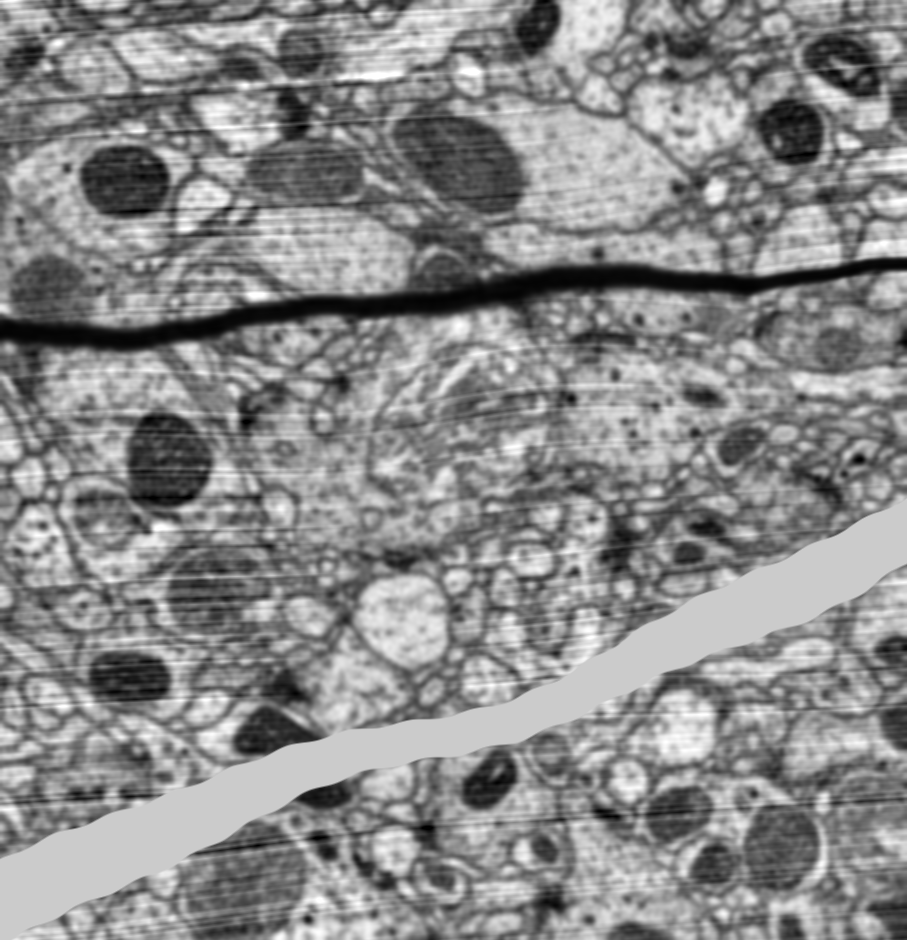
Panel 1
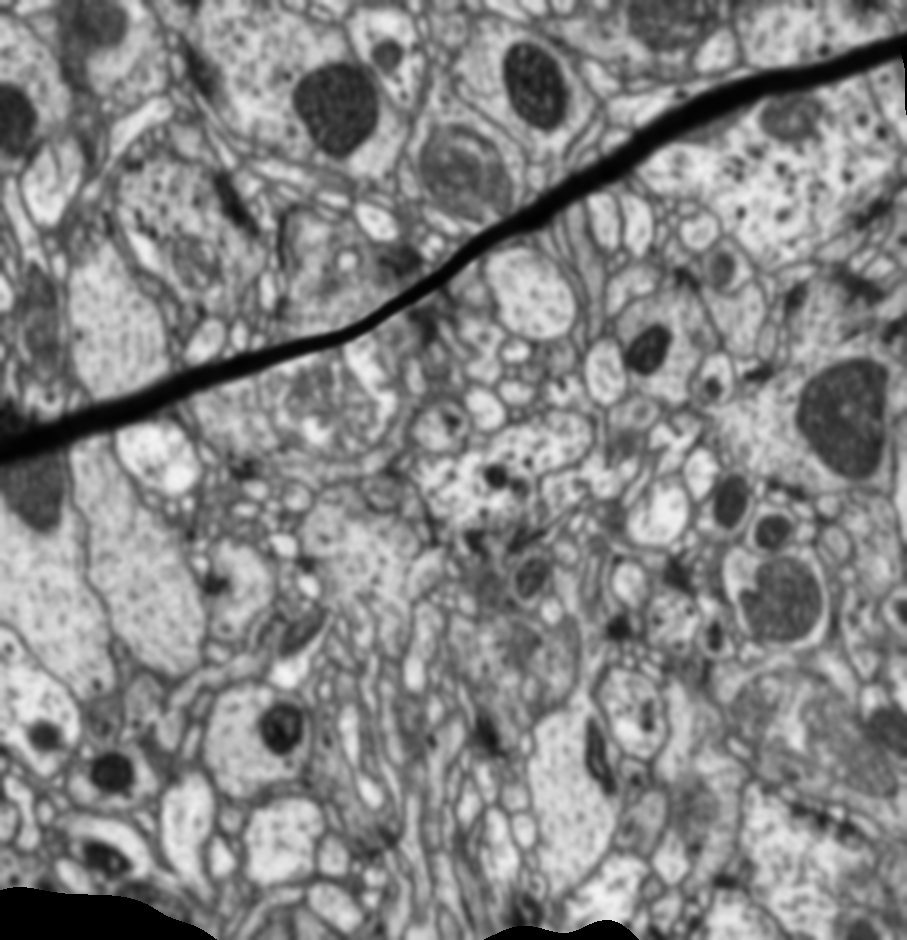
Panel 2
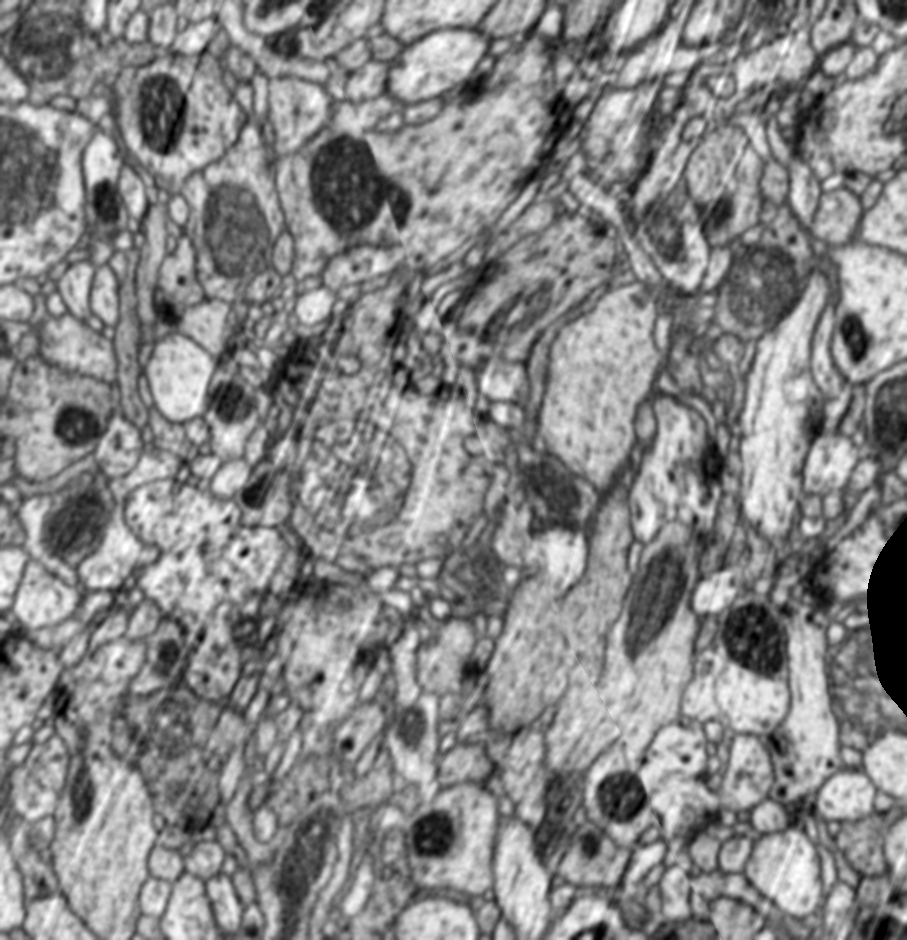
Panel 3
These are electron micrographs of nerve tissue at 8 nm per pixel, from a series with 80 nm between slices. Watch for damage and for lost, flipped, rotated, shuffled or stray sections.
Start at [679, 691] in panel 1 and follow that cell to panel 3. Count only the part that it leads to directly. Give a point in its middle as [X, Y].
[40, 601]

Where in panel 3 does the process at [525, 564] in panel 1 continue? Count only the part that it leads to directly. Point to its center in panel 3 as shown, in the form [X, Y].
[232, 475]

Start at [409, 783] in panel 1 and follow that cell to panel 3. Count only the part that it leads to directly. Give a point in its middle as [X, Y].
[73, 288]

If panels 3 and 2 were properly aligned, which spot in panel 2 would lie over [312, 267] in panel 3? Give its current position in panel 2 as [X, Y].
[372, 182]

